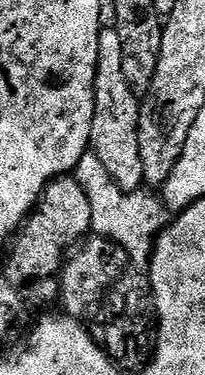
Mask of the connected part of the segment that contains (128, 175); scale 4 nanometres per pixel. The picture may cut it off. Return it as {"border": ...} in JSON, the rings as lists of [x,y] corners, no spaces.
{"border":[[[105,29],[101,32],[101,52],[97,62],[95,81],[95,117],[91,125],[91,151],[102,161],[115,185],[129,192],[138,190],[144,184],[143,161],[139,157],[139,117],[141,103],[138,96],[127,85],[123,77],[123,57],[121,38],[116,30]]]}

